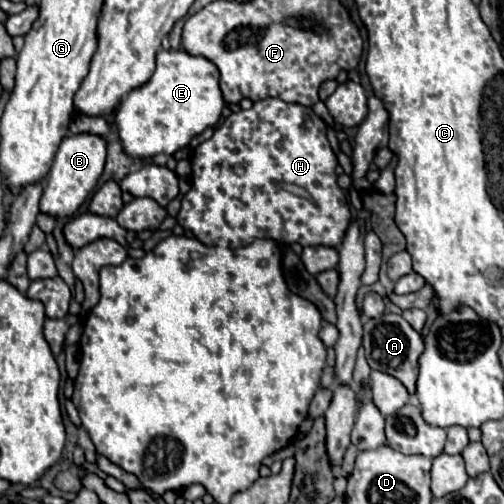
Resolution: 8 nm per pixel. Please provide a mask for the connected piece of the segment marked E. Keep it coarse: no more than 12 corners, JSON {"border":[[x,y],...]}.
{"border":[[159,51],[119,105],[133,159],[183,149],[225,107],[217,67]]}

